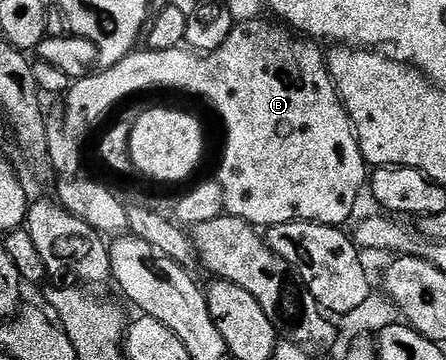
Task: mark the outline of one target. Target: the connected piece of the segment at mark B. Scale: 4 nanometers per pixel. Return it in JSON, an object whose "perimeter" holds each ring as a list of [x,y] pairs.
{"perimeter":[[[263,17],[255,18],[252,22],[242,22],[233,25],[230,36],[226,36],[226,44],[218,48],[212,54],[198,54],[187,48],[179,50],[150,50],[147,48],[137,48],[131,54],[126,55],[118,64],[97,69],[85,78],[77,78],[68,89],[66,101],[68,101],[68,114],[66,113],[66,125],[69,131],[92,130],[119,102],[124,102],[127,98],[132,98],[135,94],[144,94],[147,90],[185,90],[188,94],[197,94],[200,98],[205,98],[214,109],[220,113],[220,118],[224,121],[224,159],[220,162],[220,174],[218,180],[222,184],[224,193],[224,209],[231,217],[246,220],[250,225],[257,228],[267,228],[278,224],[290,224],[291,222],[317,222],[327,226],[347,227],[347,222],[353,221],[352,213],[356,210],[356,201],[360,198],[360,193],[365,193],[366,183],[370,178],[370,167],[365,162],[360,145],[356,139],[356,132],[352,128],[352,121],[348,119],[346,108],[342,104],[340,94],[336,90],[334,80],[328,71],[328,60],[325,51],[319,50],[315,41],[293,32],[287,25],[279,21],[264,22]]]}

